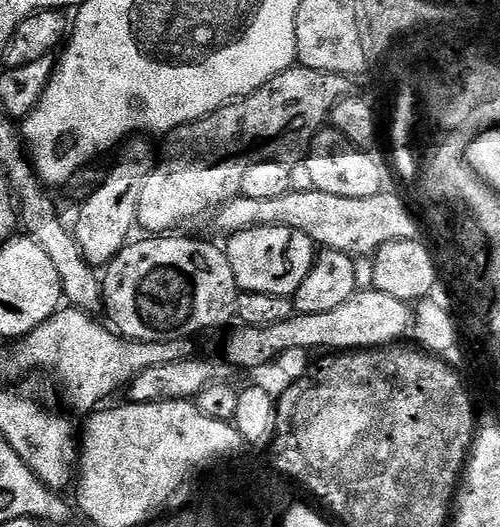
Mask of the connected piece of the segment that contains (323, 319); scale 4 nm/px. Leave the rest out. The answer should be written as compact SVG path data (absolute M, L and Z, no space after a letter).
M356 291L337 310L327 310L325 314L309 314L308 316L295 315L285 322L270 324L264 328L245 328L236 327L236 332L227 340L226 363L239 368L259 368L262 364L278 361L283 352L306 348L315 350L315 348L327 348L323 350L376 350L384 346L394 345L403 335L410 333L413 328L413 308L408 301L389 298L389 294L384 292Z

